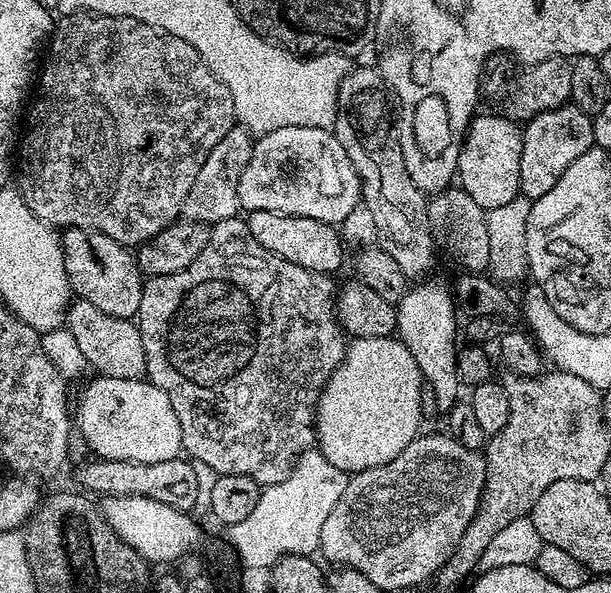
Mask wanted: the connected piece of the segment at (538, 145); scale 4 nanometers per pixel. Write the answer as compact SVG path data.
M574 103L562 104L557 110L545 110L545 114L537 114L533 119L526 121L523 128L523 145L521 146L521 182L519 191L528 200L534 202L541 198L541 194L549 194L553 186L557 186L557 181L581 154L585 154L595 144L595 126L592 117L584 114L582 110L576 108Z

